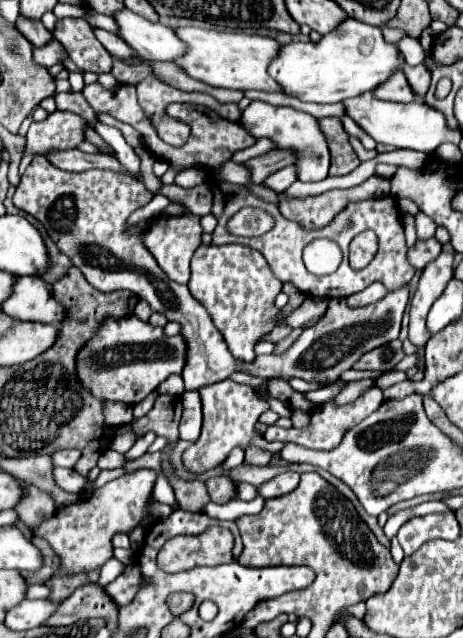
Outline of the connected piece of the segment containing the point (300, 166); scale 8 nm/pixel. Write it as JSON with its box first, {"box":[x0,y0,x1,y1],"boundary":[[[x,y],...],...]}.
{"box":[239,101,331,183],"boundary":[[[251,101],[249,107],[243,111],[239,125],[245,127],[245,131],[249,131],[249,135],[255,139],[267,137],[275,143],[277,149],[293,151],[293,155],[295,155],[293,165],[297,167],[299,181],[315,183],[315,181],[323,181],[327,177],[327,171],[331,165],[331,153],[329,153],[327,137],[321,131],[319,119],[315,119],[313,115],[297,111],[293,107],[275,107],[265,101]]]}

